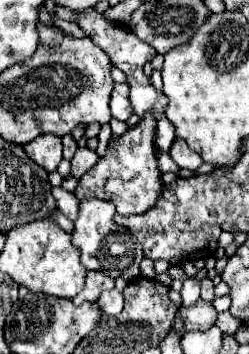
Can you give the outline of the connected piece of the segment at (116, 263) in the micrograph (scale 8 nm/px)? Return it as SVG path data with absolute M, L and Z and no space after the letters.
M82 201L80 203L80 215L74 223L72 243L80 249L80 261L90 271L102 271L104 275L118 279L124 277L126 281L132 281L140 275L140 261L142 261L142 247L132 237L130 231L118 233L118 229L124 229L116 225L112 219L116 215L116 209L108 201Z

